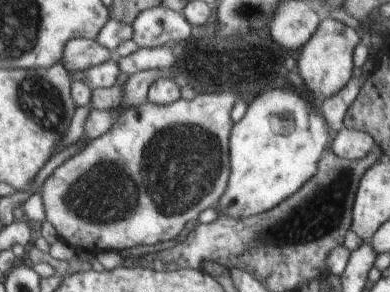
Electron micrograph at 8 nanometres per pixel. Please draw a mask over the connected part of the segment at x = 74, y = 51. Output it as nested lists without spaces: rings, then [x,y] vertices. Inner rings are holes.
[[[71,39],[66,42],[61,64],[68,70],[84,71],[116,58],[116,52],[110,51],[97,39]]]

